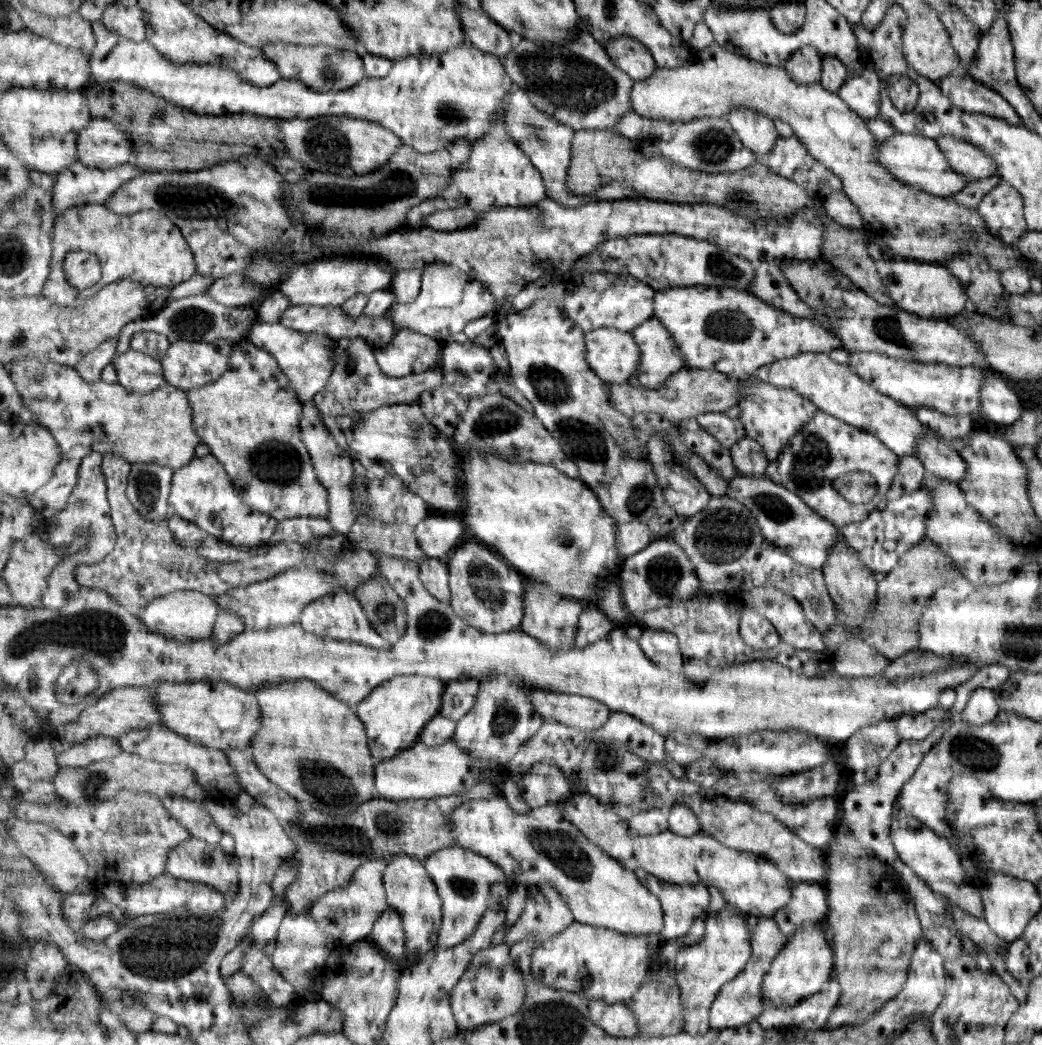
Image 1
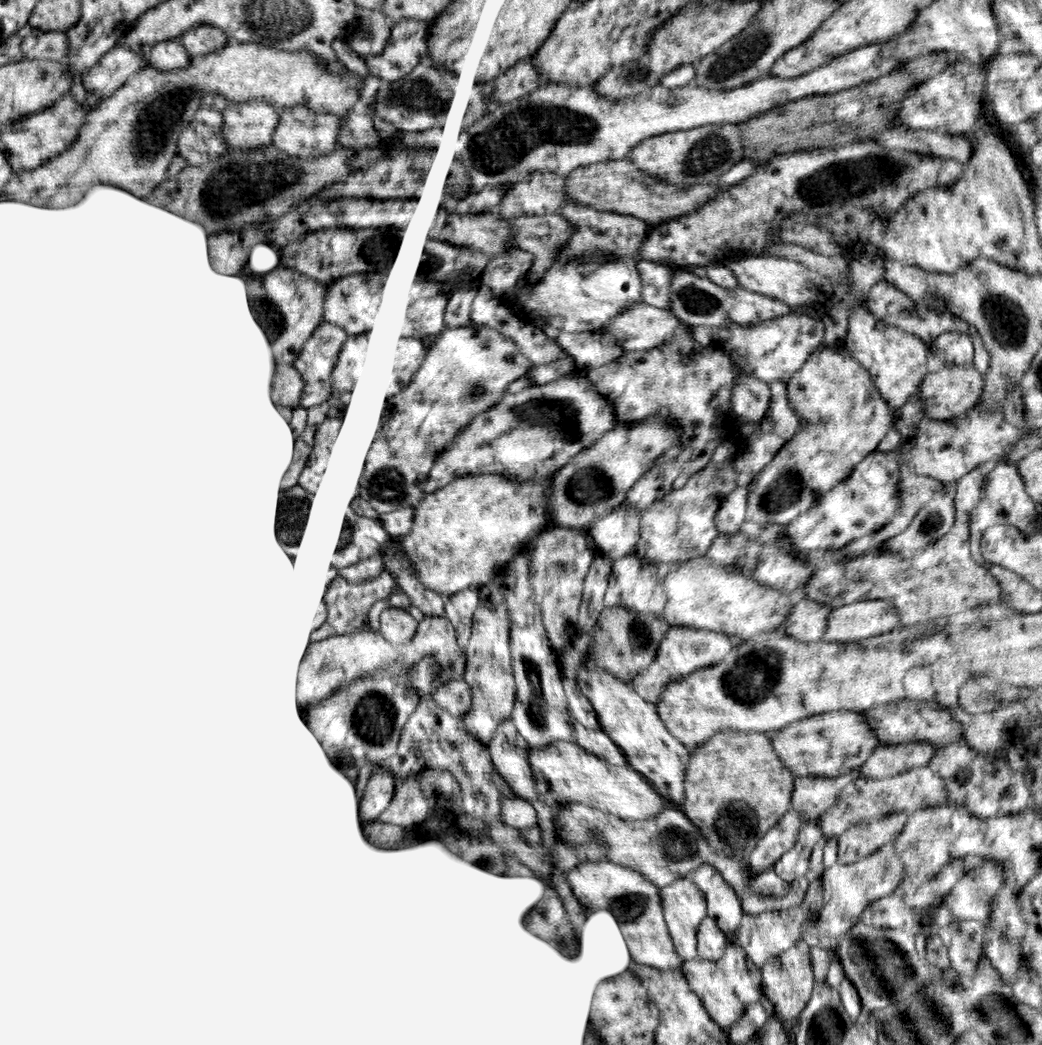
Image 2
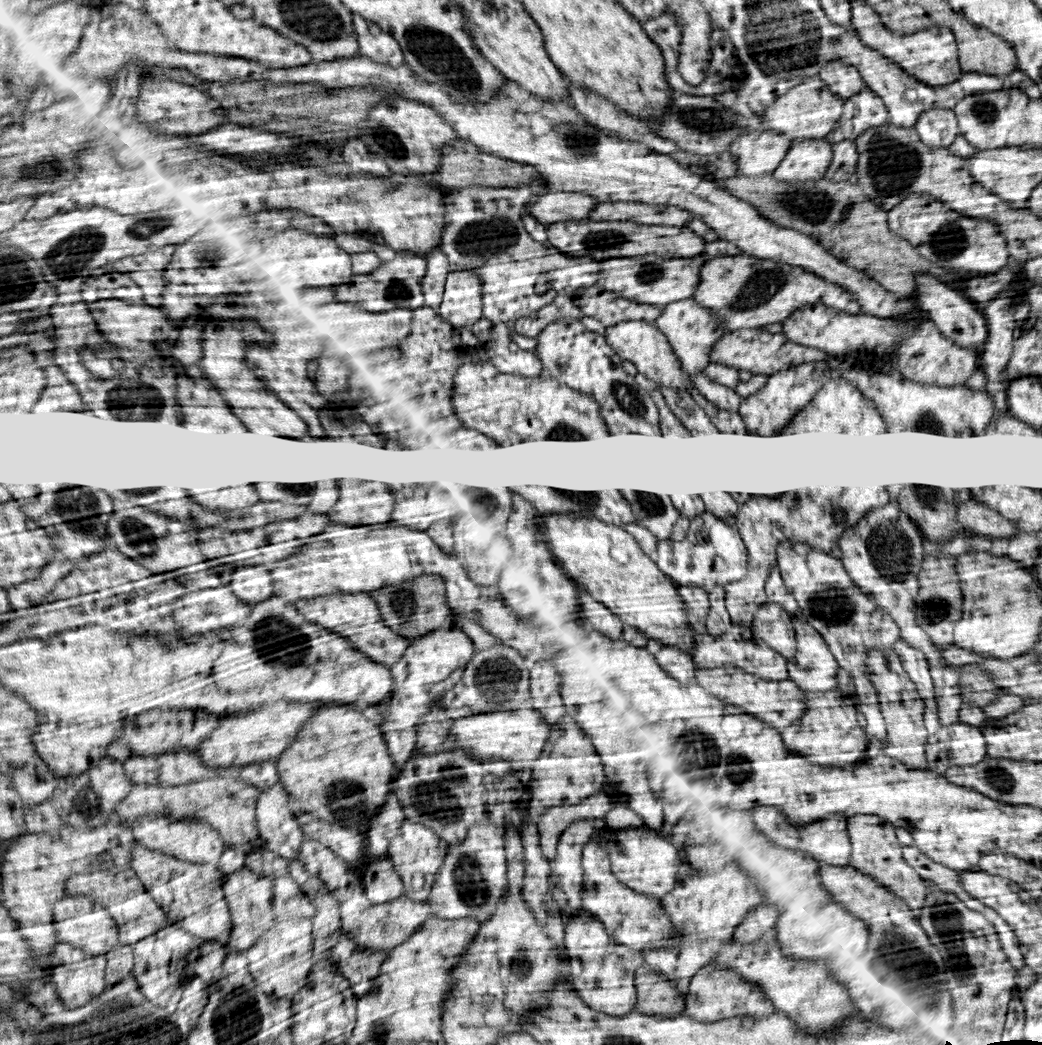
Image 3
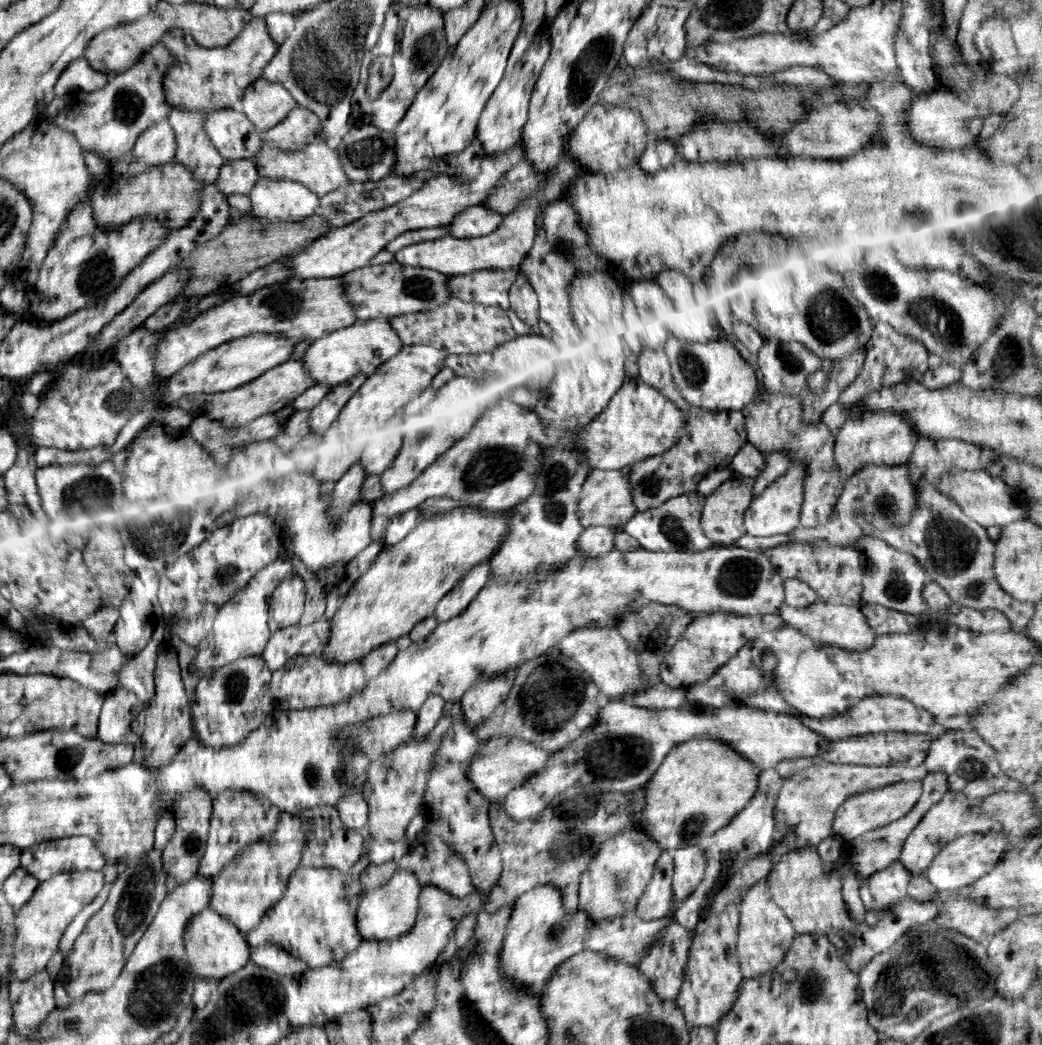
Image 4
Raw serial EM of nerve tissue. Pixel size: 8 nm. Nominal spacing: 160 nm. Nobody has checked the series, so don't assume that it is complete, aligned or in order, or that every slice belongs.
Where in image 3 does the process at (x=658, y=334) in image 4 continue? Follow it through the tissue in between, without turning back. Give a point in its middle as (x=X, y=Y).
(x=434, y=286)

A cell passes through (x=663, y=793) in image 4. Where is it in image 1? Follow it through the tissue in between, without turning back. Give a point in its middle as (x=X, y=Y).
(x=314, y=748)

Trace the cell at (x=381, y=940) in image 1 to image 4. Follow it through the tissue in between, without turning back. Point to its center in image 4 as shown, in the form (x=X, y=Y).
(x=654, y=904)

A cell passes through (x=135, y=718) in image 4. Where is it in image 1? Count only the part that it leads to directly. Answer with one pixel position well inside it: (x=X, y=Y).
(x=981, y=706)

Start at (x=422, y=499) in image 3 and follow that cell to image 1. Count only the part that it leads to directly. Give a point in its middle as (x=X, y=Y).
(x=439, y=537)

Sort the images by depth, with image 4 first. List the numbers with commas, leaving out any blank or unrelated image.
4, 3, 2, 1

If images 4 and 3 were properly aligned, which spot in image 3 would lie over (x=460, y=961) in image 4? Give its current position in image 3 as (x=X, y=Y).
(x=561, y=912)

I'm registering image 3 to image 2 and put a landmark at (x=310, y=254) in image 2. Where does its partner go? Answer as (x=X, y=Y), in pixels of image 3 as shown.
(x=706, y=246)

